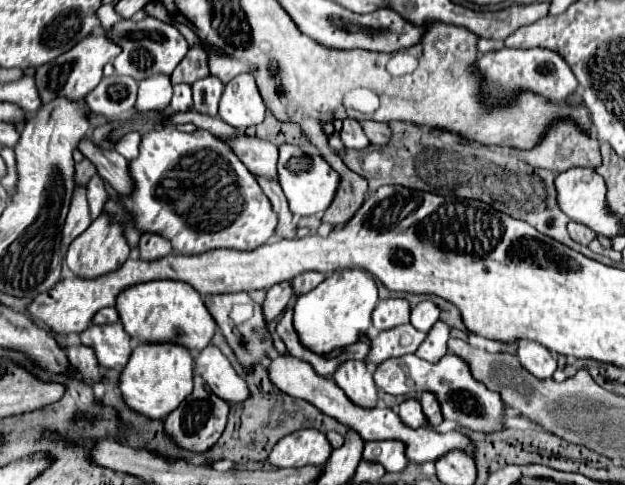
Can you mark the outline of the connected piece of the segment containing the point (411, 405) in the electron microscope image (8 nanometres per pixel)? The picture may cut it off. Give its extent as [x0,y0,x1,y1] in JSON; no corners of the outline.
[398,399,428,429]

